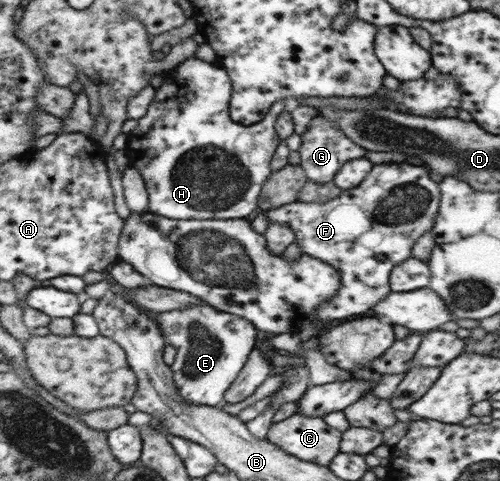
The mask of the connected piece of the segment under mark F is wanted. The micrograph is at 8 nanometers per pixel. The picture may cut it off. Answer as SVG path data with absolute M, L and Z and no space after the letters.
M386 162L375 165L363 182L350 190L344 190L337 198L327 202L296 201L280 208L260 211L270 224L290 224L296 244L303 254L330 264L340 276L340 287L330 299L318 307L318 320L338 320L350 316L364 316L373 312L374 305L384 299L391 288L389 285L392 270L411 258L414 243L424 234L431 232L438 209L441 206L439 184L430 178L429 170L424 166L406 162Z

